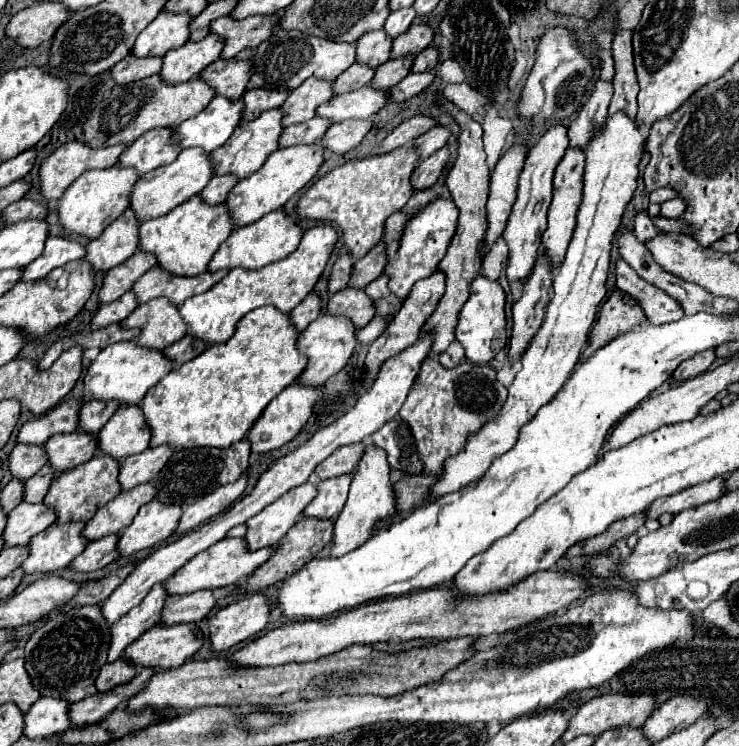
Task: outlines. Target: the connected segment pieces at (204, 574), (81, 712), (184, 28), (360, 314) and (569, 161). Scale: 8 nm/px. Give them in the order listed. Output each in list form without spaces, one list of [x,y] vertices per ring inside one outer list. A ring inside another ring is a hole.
[[[225,538],[221,544],[213,544],[213,548],[207,548],[201,552],[201,556],[193,556],[185,564],[185,568],[177,570],[169,580],[163,580],[161,586],[167,590],[167,594],[191,594],[197,590],[213,590],[213,588],[225,588],[241,582],[247,578],[259,564],[263,564],[273,552],[271,548],[261,548],[257,552],[245,550],[245,540],[243,538]]]
[[[143,668],[129,684],[121,684],[119,688],[113,688],[103,694],[87,696],[85,700],[79,700],[77,704],[69,704],[69,720],[71,728],[83,728],[83,724],[97,724],[97,720],[105,720],[113,708],[127,702],[131,696],[135,696],[141,688],[145,688],[145,682],[153,676],[151,668]]]
[[[161,12],[139,36],[133,46],[133,54],[139,58],[145,56],[165,56],[171,48],[183,46],[189,40],[189,20],[187,12],[173,14]]]
[[[351,286],[335,292],[331,296],[327,308],[329,308],[329,314],[349,316],[357,328],[363,328],[375,316],[373,300],[369,300],[369,296],[363,290],[351,288]]]
[[[567,150],[563,160],[555,168],[553,178],[553,200],[547,212],[547,230],[543,234],[543,250],[551,262],[551,266],[559,266],[565,258],[565,248],[573,236],[573,228],[577,226],[577,208],[581,204],[581,176],[585,166],[585,154],[581,150]]]

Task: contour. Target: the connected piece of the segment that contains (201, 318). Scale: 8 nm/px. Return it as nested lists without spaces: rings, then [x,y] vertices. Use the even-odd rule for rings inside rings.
[[[315,226],[305,232],[301,246],[281,262],[273,262],[261,270],[233,268],[221,282],[217,282],[209,292],[191,296],[179,308],[183,320],[189,324],[189,332],[207,344],[219,344],[233,336],[237,320],[247,312],[275,304],[281,312],[291,312],[303,298],[313,290],[319,276],[323,274],[331,252],[337,242],[337,230],[331,226]]]

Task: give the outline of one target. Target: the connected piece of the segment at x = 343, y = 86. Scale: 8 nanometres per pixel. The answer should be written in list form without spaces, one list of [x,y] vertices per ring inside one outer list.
[[[355,62],[353,66],[349,66],[341,76],[337,76],[335,84],[333,84],[333,90],[335,94],[347,94],[347,92],[353,92],[357,88],[363,88],[367,86],[375,76],[375,68],[369,68],[367,64],[359,64]]]

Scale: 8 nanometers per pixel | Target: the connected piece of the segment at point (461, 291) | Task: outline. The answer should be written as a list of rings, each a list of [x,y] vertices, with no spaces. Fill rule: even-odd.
[[[439,98],[441,108],[453,112],[457,124],[461,126],[461,136],[459,136],[459,156],[451,168],[451,172],[445,178],[445,184],[453,196],[455,206],[459,208],[459,226],[457,232],[451,240],[451,246],[447,248],[445,258],[439,262],[439,270],[445,274],[447,278],[447,290],[443,294],[443,298],[439,300],[435,312],[429,316],[429,320],[425,322],[421,336],[433,336],[433,348],[431,348],[431,356],[439,356],[443,354],[449,344],[455,340],[455,324],[457,324],[457,316],[459,310],[463,308],[463,304],[469,298],[469,286],[475,280],[475,276],[481,270],[481,248],[483,248],[483,236],[485,236],[485,228],[487,228],[487,196],[489,196],[489,166],[487,166],[487,156],[483,150],[483,128],[479,122],[475,122],[467,112],[459,110],[457,106],[453,106],[449,100]]]

